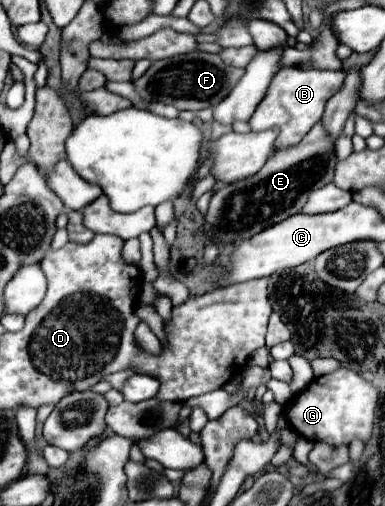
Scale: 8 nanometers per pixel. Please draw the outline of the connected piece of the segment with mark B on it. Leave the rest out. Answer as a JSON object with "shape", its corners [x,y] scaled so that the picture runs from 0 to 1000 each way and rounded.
{"shape":[[[735,134],[714,146],[683,202],[673,202],[662,225],[647,237],[657,261],[683,261],[699,253],[725,253],[725,269],[714,277],[714,296],[740,289],[766,289],[787,277],[787,269],[834,237],[844,202],[886,174],[896,142],[860,142],[860,138],[771,138],[771,134]]]}

